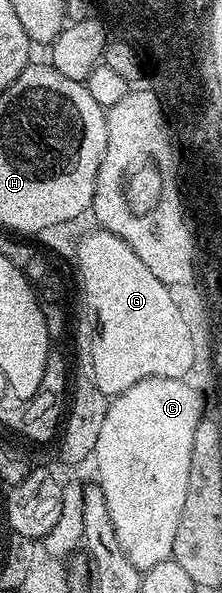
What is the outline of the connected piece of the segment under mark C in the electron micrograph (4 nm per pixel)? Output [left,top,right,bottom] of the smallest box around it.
[92,376,205,572]

